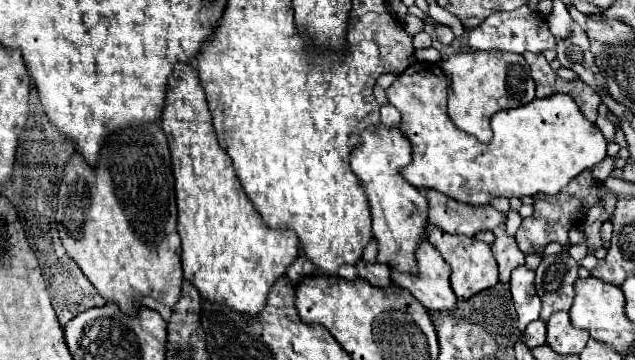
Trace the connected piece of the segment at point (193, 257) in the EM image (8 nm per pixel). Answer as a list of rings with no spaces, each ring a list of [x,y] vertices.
[[[178,65],[170,77],[166,105],[162,111],[162,129],[168,139],[172,155],[172,171],[176,179],[176,203],[178,203],[178,235],[182,237],[182,269],[184,279],[190,281],[202,299],[218,305],[226,305],[236,313],[256,317],[268,299],[268,291],[274,287],[288,265],[298,257],[298,237],[290,229],[270,229],[246,197],[230,157],[218,147],[212,117],[208,111],[206,95],[202,91],[198,73],[192,65]]]

